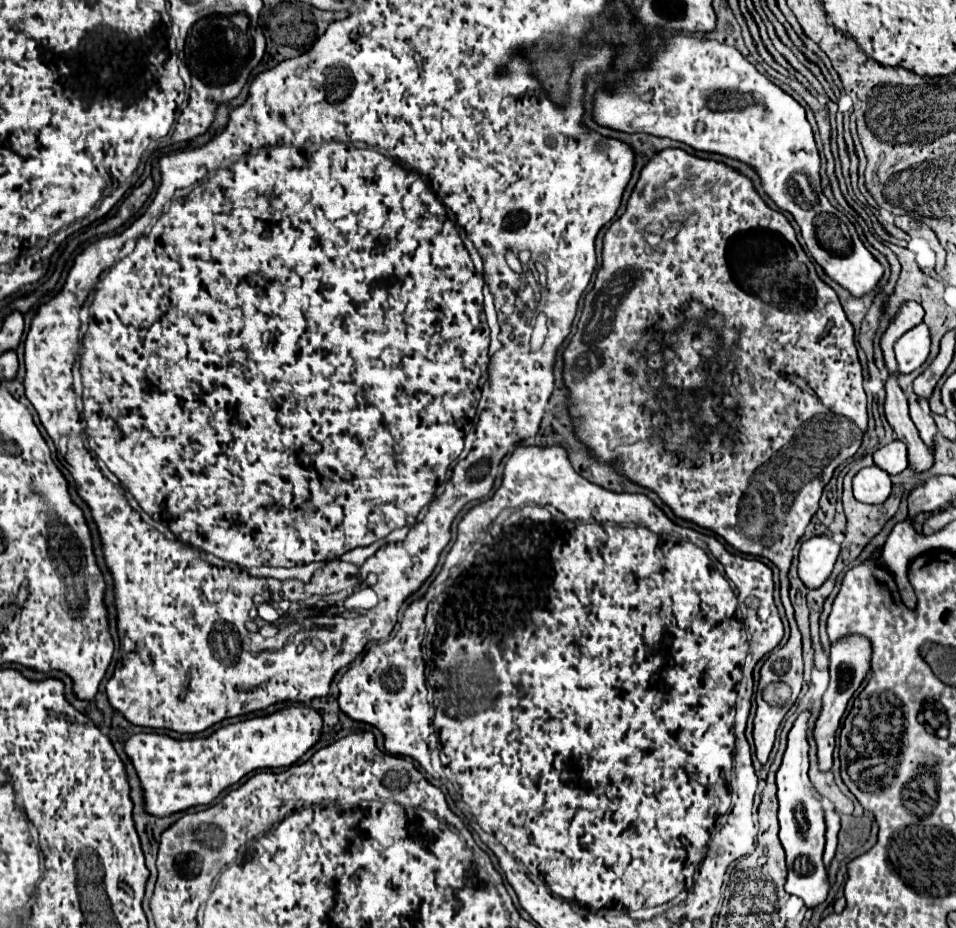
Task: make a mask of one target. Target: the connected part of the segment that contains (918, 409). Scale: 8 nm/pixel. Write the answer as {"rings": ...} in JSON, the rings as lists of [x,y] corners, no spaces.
{"rings":[[[910,398],[910,418],[914,420],[914,424],[918,428],[922,442],[928,444],[928,448],[932,450],[934,436],[938,434],[938,428],[934,424],[934,418],[932,418],[928,404],[918,404],[918,402],[914,402],[914,398]]]}

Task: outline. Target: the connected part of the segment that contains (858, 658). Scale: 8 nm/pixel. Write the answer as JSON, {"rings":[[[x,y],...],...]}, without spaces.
{"rings":[[[848,636],[844,640],[838,640],[836,644],[832,644],[832,652],[830,652],[830,684],[828,690],[822,696],[822,708],[820,708],[820,716],[816,720],[814,726],[814,740],[818,746],[818,770],[826,772],[832,768],[832,752],[834,752],[834,736],[836,730],[840,726],[840,718],[846,710],[848,700],[854,696],[854,692],[858,690],[858,686],[862,684],[866,672],[868,672],[868,664],[870,664],[870,642],[862,636]]]}

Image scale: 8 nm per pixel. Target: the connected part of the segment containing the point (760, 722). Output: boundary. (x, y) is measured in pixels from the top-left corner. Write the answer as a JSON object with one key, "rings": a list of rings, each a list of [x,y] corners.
{"rings":[[[762,700],[758,702],[758,710],[756,710],[756,718],[754,718],[754,744],[756,744],[756,756],[762,764],[766,764],[772,746],[774,746],[774,738],[776,738],[776,730],[784,718],[784,714],[790,708],[772,708],[768,704],[764,704]]]}

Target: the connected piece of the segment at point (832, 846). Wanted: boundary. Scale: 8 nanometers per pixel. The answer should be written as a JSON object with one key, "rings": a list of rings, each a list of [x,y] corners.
{"rings":[[[826,810],[824,812],[824,820],[826,820],[826,850],[824,850],[824,866],[828,868],[834,852],[836,852],[836,836],[840,830],[840,814],[836,810]]]}

